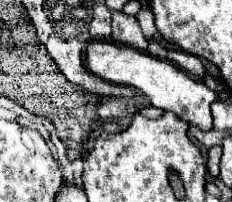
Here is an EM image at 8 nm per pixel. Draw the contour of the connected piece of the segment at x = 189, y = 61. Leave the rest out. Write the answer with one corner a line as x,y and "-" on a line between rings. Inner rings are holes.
182,52
182,62
174,62
174,64
178,64
182,70
188,70
188,72
192,72
196,76
204,76
204,66
202,66
200,58
196,58
196,56
188,54
188,52

